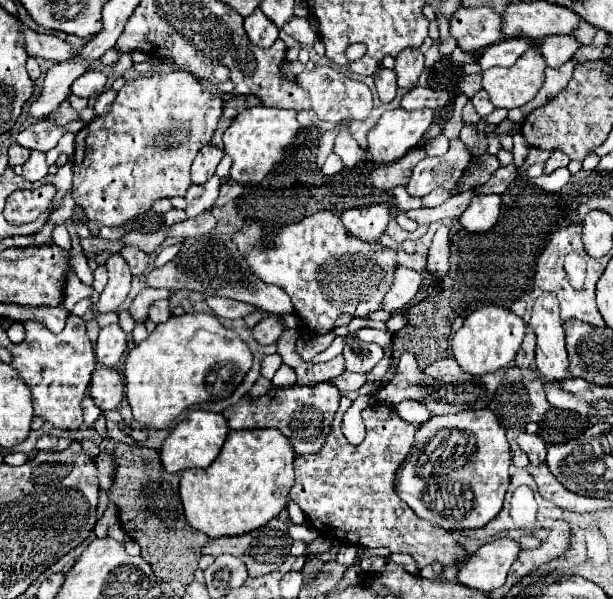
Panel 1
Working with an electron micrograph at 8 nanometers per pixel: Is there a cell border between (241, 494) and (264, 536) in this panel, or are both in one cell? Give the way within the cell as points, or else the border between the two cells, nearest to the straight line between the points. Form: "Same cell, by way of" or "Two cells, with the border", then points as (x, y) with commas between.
Two cells, with the border (210, 539), (246, 535), (251, 531), (255, 531), (255, 529), (259, 529), (259, 527), (264, 527), (271, 519), (281, 517)

